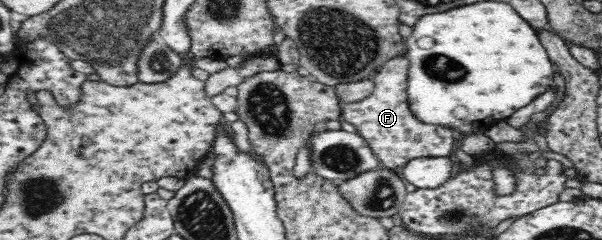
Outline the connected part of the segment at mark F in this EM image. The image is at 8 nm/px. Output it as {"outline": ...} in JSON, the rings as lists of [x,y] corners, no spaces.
{"outline":[[[406,54],[385,61],[371,76],[374,90],[371,97],[359,103],[342,103],[341,121],[350,123],[357,128],[357,134],[369,144],[372,152],[380,162],[380,167],[391,171],[400,171],[414,158],[421,156],[453,156],[457,136],[455,132],[443,126],[433,126],[421,122],[409,110],[407,100],[407,74],[409,60]]]}

